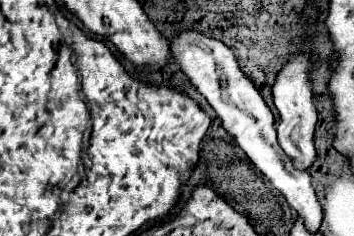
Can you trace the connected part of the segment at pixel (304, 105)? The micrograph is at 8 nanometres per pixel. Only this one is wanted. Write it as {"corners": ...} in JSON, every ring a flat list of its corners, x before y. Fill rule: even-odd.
{"corners":[[305,53,295,55,289,59,289,63,281,69,277,75,277,81,273,85,273,97,275,97,275,107,281,115,281,121,277,123,277,139,281,149,285,151,287,157,291,157,293,165,297,169,309,169,315,161,315,147,313,147,313,131,317,123,317,111,313,105,313,93,309,85,309,69,311,63]]}

